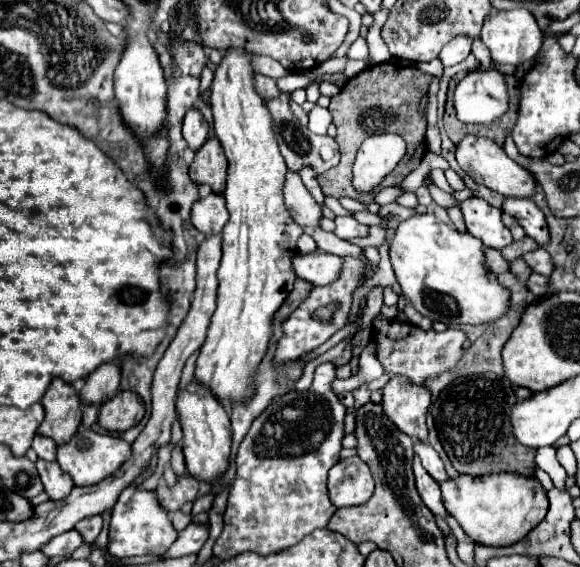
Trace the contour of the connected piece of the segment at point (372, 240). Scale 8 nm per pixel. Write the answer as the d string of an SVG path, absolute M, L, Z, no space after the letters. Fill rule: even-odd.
M370 226L369 236L365 238L349 239L349 241L357 244L364 251L367 246L379 247L386 240L386 236L387 233L385 230L377 226Z

